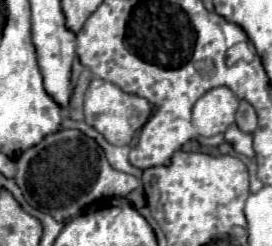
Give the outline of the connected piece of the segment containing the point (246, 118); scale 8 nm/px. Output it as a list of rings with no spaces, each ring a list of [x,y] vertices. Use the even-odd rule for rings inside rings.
[[[242,101],[236,113],[236,125],[242,133],[254,133],[256,131],[256,111],[250,103]]]

